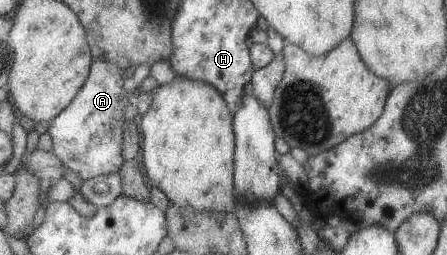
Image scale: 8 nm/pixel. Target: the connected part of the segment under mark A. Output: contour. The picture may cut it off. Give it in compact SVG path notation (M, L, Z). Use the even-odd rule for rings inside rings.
M92 58L90 73L83 88L59 116L50 120L48 133L53 142L52 151L66 168L83 180L117 173L125 162L122 148L125 106L135 101L135 95L123 87L122 76L126 71L113 62Z

